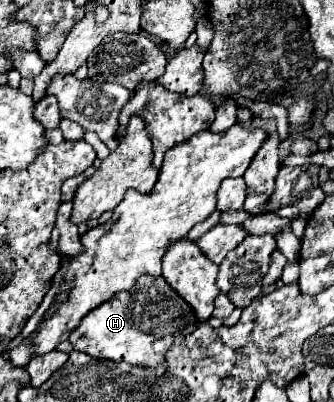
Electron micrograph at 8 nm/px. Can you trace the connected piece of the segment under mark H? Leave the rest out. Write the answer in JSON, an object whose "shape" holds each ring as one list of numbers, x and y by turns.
{"shape":[[142,275,132,291,122,291,90,311,70,333,74,351,96,359,126,361,144,369,158,369,166,363,166,351,176,337,190,335,198,329,194,309,164,281,164,277]]}

